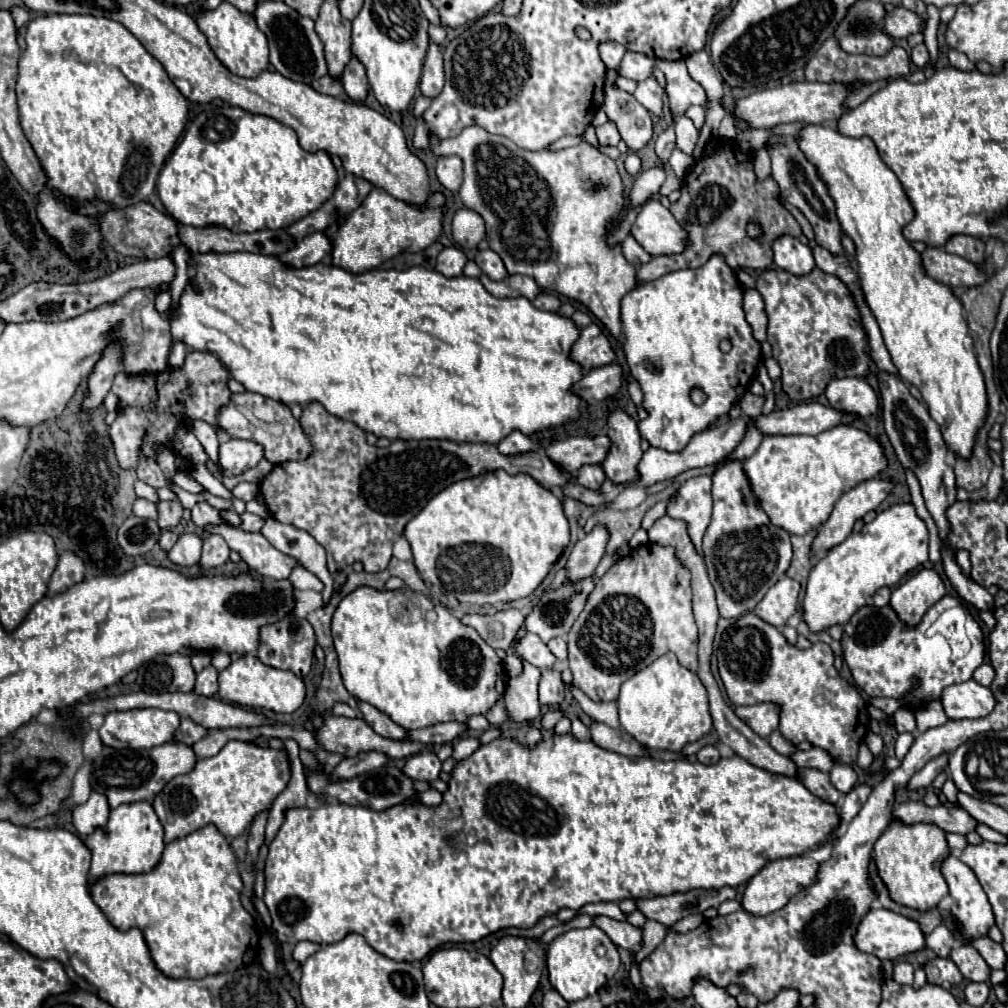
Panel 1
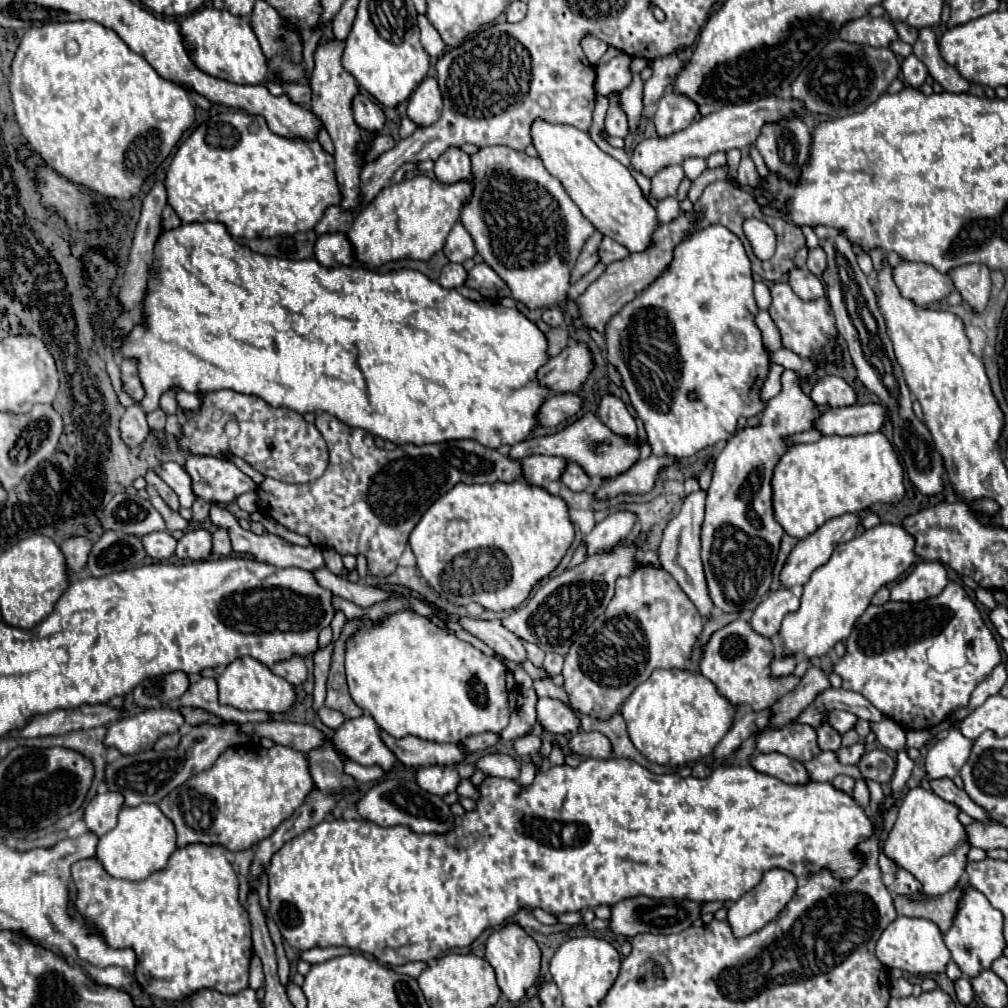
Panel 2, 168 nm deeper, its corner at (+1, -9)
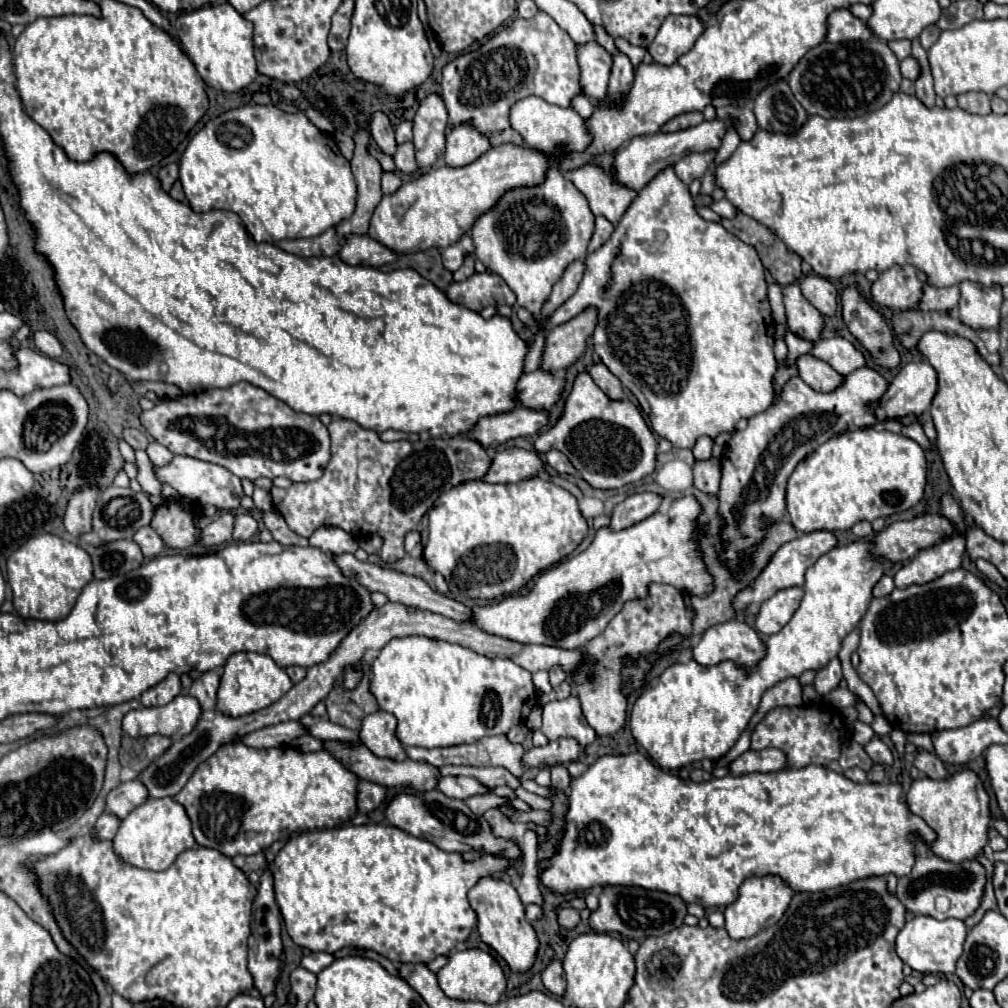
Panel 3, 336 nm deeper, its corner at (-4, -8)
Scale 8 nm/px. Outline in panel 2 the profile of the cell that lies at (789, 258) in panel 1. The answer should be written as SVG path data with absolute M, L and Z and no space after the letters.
M794 268L794 270L788 274L788 282L790 282L792 290L794 290L802 300L818 300L818 298L822 298L822 296L826 294L822 282L820 282L810 270Z

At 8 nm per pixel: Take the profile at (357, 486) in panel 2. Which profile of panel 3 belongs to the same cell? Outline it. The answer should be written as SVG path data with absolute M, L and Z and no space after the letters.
M333 419L327 429L331 433L331 461L323 477L311 483L293 483L287 489L273 487L271 489L273 509L281 513L289 529L301 537L311 537L311 533L323 525L339 527L351 533L353 537L361 537L365 533L377 533L383 539L383 547L379 551L383 563L395 563L405 557L403 547L405 535L417 529L421 517L431 509L431 505L437 501L439 495L443 495L445 491L453 489L459 483L483 479L493 463L493 457L487 453L487 447L483 447L479 441L467 435L455 435L443 439L437 437L427 441L419 439L415 443L409 441L385 443L373 429L363 429L351 419Z

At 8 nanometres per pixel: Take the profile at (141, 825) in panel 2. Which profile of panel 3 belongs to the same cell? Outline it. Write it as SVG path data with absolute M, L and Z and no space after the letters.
M147 799L121 821L119 831L113 839L115 855L123 863L151 871L165 871L179 853L191 847L195 847L191 821L187 819L185 809L173 799Z

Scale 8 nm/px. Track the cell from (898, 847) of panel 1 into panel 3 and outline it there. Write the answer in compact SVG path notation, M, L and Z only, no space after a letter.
M969 769L959 771L943 781L927 777L913 781L907 793L907 807L909 813L925 819L925 823L937 833L937 839L925 845L931 849L931 853L949 863L971 861L987 845L987 829L991 825L989 795L983 789L981 779Z

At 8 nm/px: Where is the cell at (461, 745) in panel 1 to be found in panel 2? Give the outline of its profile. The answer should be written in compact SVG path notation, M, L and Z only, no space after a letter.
M488 754L480 758L476 766L488 776L498 776L498 778L508 778L508 780L518 780L518 774L520 774L520 768L514 762L514 758L506 754Z

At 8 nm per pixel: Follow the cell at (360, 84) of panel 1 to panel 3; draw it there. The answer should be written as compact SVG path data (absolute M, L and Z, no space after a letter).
M375 111L371 113L371 135L377 143L377 147L387 153L387 155L393 155L395 153L395 135L393 135L393 127L389 123L389 117L383 113L383 111Z

